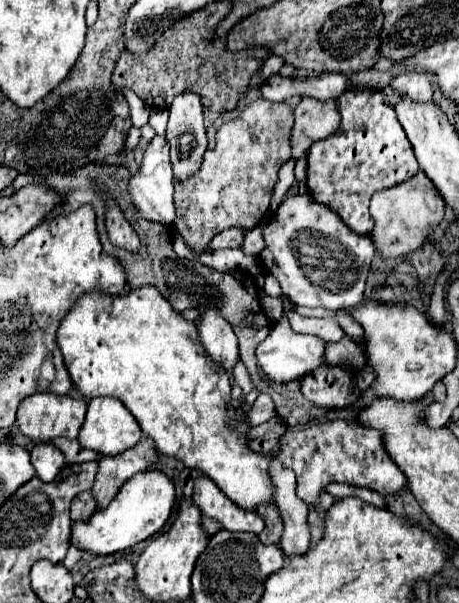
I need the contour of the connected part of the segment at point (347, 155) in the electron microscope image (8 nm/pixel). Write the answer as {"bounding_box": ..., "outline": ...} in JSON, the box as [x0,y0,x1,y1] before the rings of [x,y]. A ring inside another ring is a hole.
{"bounding_box":[306,88,420,234],"outline":[[[368,88],[350,90],[348,94],[344,94],[336,100],[336,106],[342,116],[340,128],[326,140],[314,142],[312,148],[308,150],[306,184],[308,184],[310,196],[316,202],[332,208],[344,220],[344,224],[348,228],[352,228],[358,234],[370,234],[370,230],[374,227],[374,220],[368,212],[368,202],[370,202],[372,194],[378,190],[386,190],[386,188],[406,182],[408,178],[412,178],[420,172],[420,166],[416,162],[412,144],[408,142],[408,138],[404,138],[404,128],[400,126],[392,104],[388,102],[388,98],[382,90],[368,90]]]}

